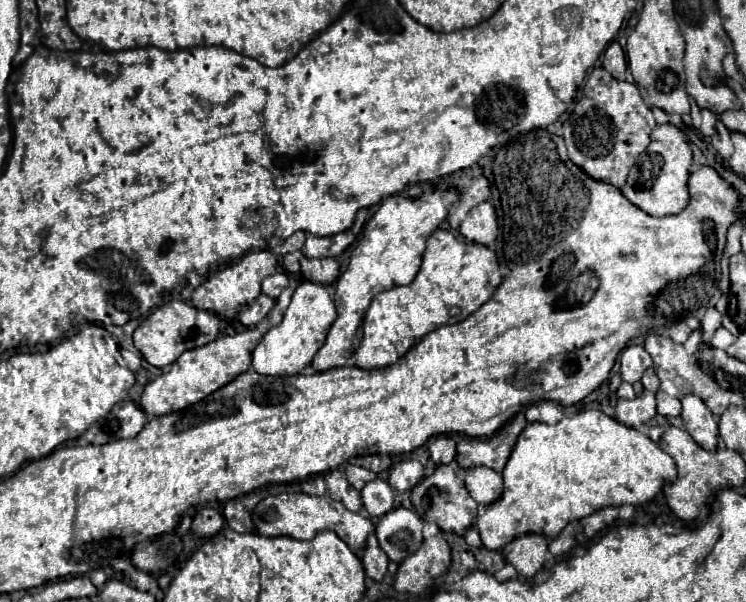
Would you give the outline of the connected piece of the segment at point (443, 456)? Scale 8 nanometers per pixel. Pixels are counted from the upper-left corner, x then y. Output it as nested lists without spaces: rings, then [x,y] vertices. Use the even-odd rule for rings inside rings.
[[[433,438],[429,444],[429,454],[439,464],[449,464],[455,460],[455,444],[449,438]]]

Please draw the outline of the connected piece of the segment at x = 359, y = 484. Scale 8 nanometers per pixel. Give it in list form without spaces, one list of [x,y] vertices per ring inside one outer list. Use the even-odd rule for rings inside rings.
[[[347,466],[347,480],[357,490],[361,490],[367,482],[371,482],[375,478],[377,478],[377,474],[371,472],[371,470],[365,470],[365,468],[359,468],[359,466]]]

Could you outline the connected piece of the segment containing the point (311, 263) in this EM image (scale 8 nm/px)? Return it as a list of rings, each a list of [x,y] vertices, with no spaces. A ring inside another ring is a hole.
[[[303,258],[301,260],[301,272],[307,280],[317,284],[329,284],[337,278],[339,268],[333,258]]]

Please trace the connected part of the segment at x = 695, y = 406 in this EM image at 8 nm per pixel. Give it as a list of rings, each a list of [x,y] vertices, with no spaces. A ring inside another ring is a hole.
[[[685,394],[681,398],[681,420],[685,424],[685,430],[689,436],[707,450],[713,450],[717,446],[717,416],[711,414],[711,410],[701,402],[695,394]]]

